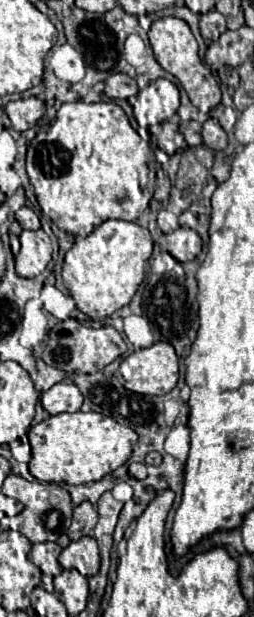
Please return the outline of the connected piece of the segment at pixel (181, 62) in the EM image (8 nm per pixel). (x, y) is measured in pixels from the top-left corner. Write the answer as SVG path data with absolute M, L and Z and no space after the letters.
M173 16L155 20L151 24L151 30L149 30L149 42L151 42L151 48L153 48L155 58L161 64L161 68L167 70L169 74L173 74L181 82L181 86L185 88L191 104L199 112L207 114L209 110L213 110L221 102L219 84L211 76L211 72L203 66L203 62L197 54L197 42L195 42L195 38L193 38L185 20L179 20L179 18L173 18Z

